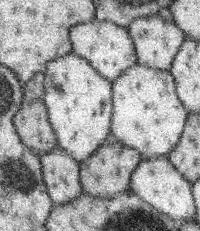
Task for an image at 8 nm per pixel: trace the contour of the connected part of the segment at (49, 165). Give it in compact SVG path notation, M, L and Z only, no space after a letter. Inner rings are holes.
M58 145L41 156L43 177L55 205L64 205L83 192L81 165Z

